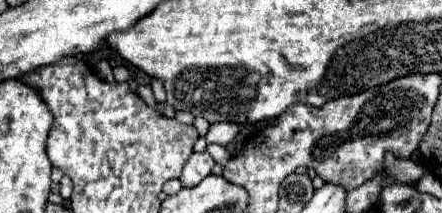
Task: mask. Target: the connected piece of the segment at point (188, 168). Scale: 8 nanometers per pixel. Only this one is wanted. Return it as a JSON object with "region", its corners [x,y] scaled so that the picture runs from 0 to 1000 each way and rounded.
{"region":[[[437,714],[414,779],[414,808],[410,808],[405,845],[419,883],[446,873],[464,826],[477,817],[482,779],[486,779],[486,751],[473,732],[473,714],[455,714],[455,723]]]}

